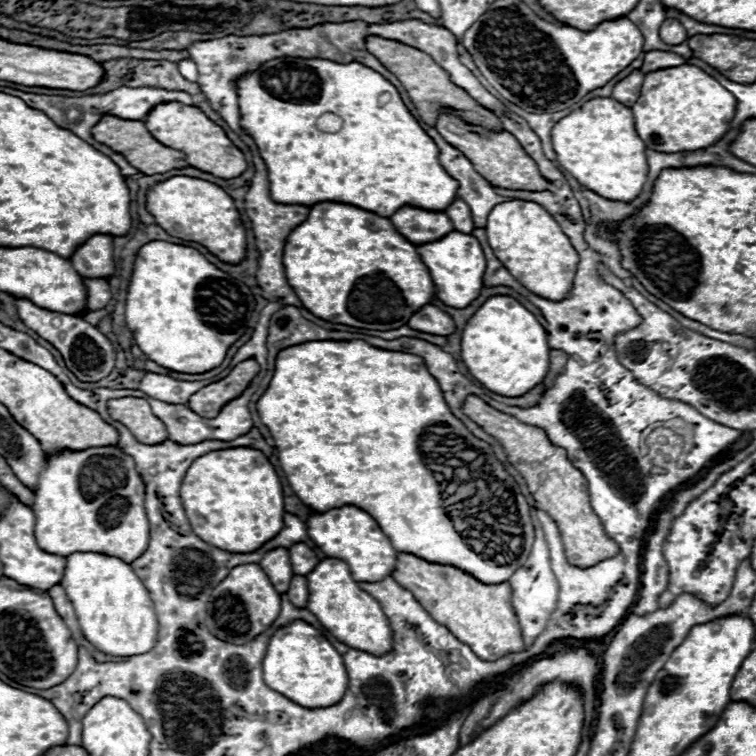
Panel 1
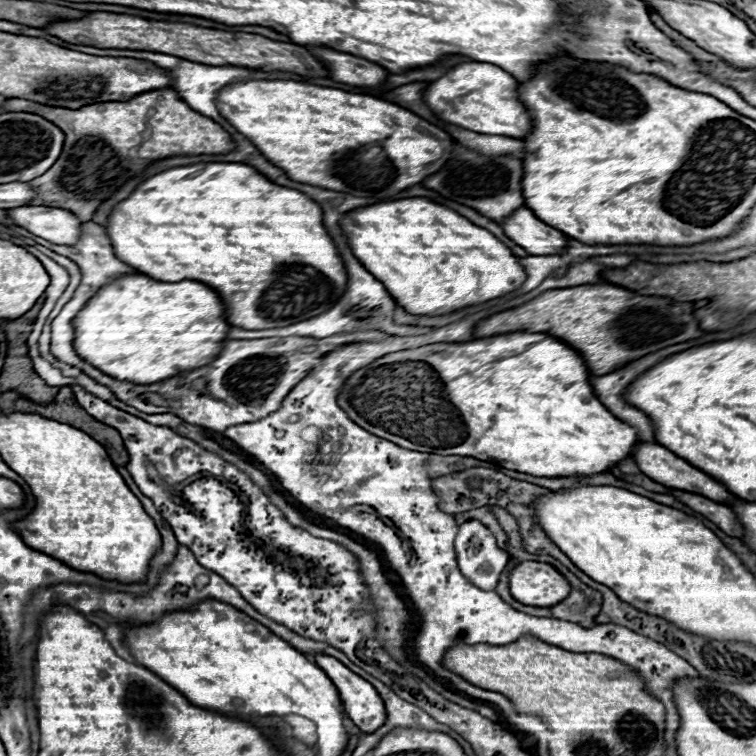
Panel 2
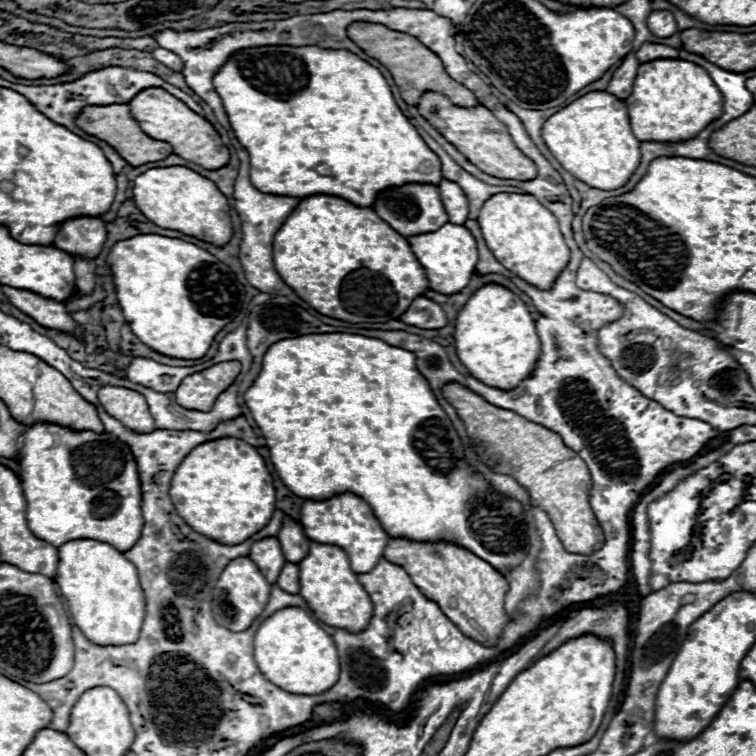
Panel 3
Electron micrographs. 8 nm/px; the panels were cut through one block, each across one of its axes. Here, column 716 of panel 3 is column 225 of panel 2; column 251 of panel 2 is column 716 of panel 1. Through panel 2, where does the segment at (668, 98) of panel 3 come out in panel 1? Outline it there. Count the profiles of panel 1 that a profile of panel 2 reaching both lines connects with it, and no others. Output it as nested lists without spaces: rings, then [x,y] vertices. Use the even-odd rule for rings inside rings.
[[[682,64],[646,74],[632,114],[636,132],[648,148],[658,152],[700,150],[728,132],[736,114],[736,100],[710,74],[696,66]]]

